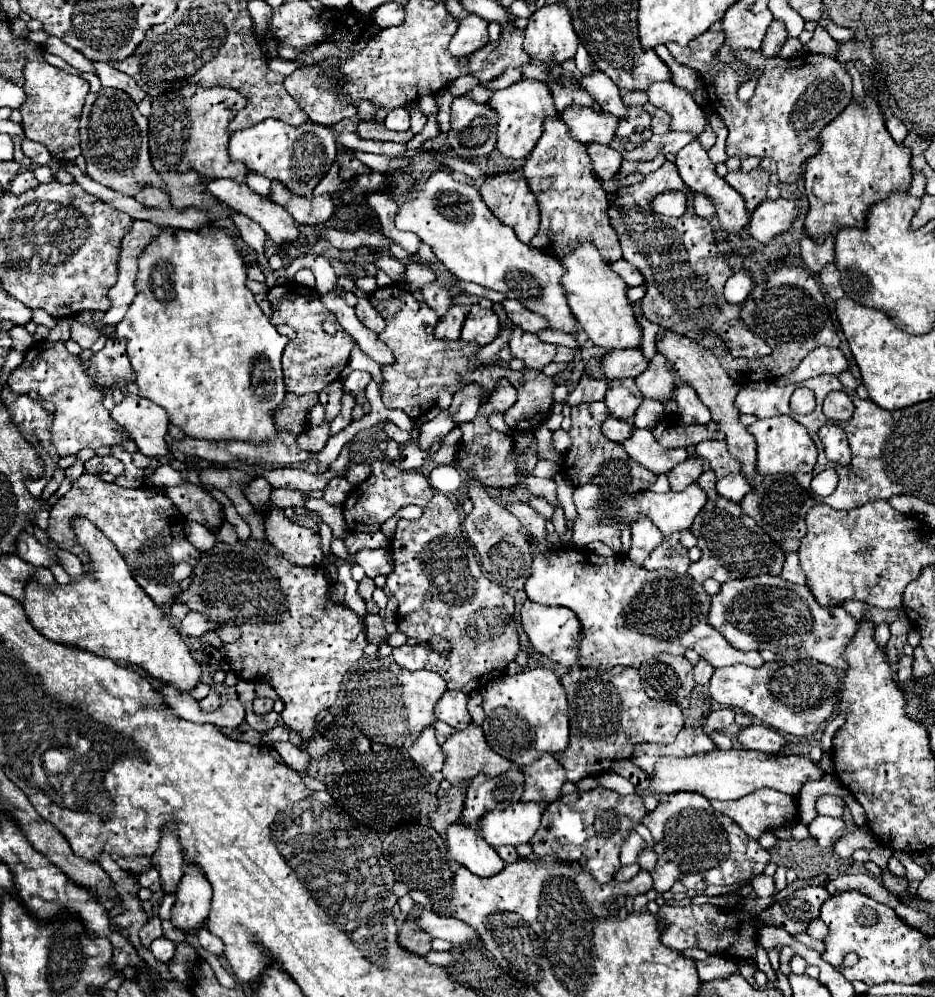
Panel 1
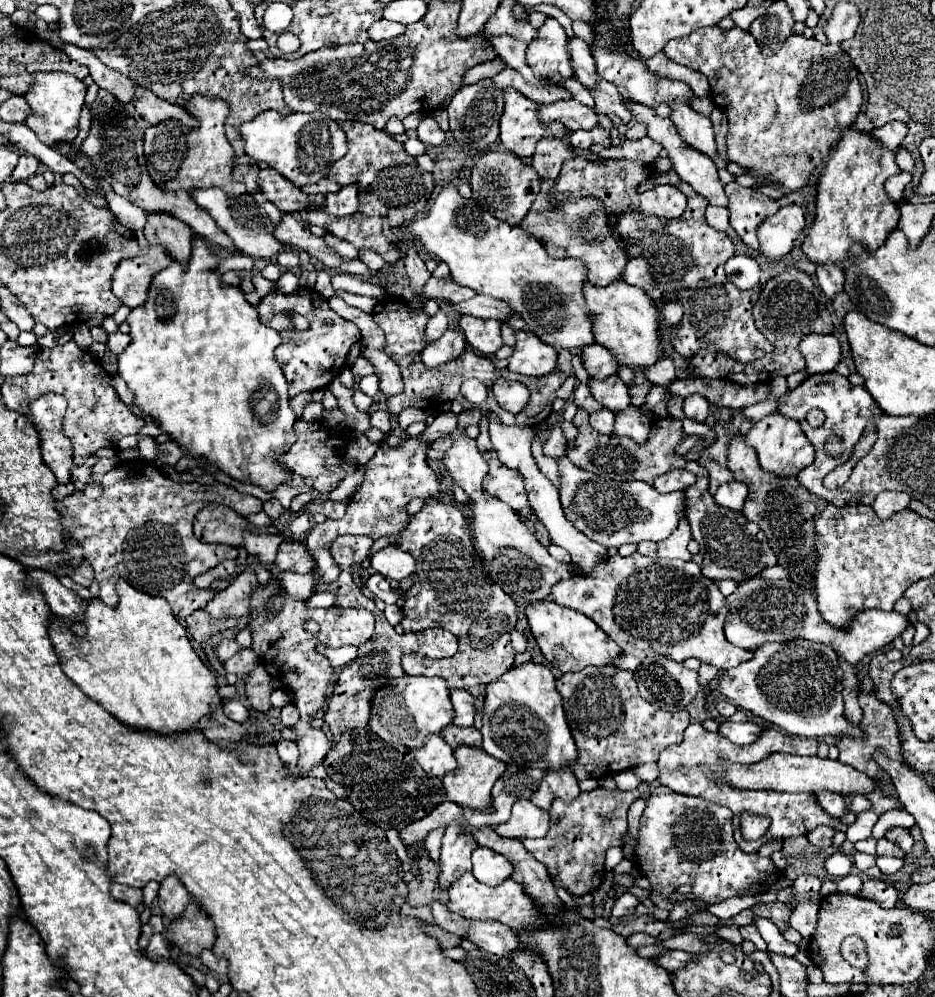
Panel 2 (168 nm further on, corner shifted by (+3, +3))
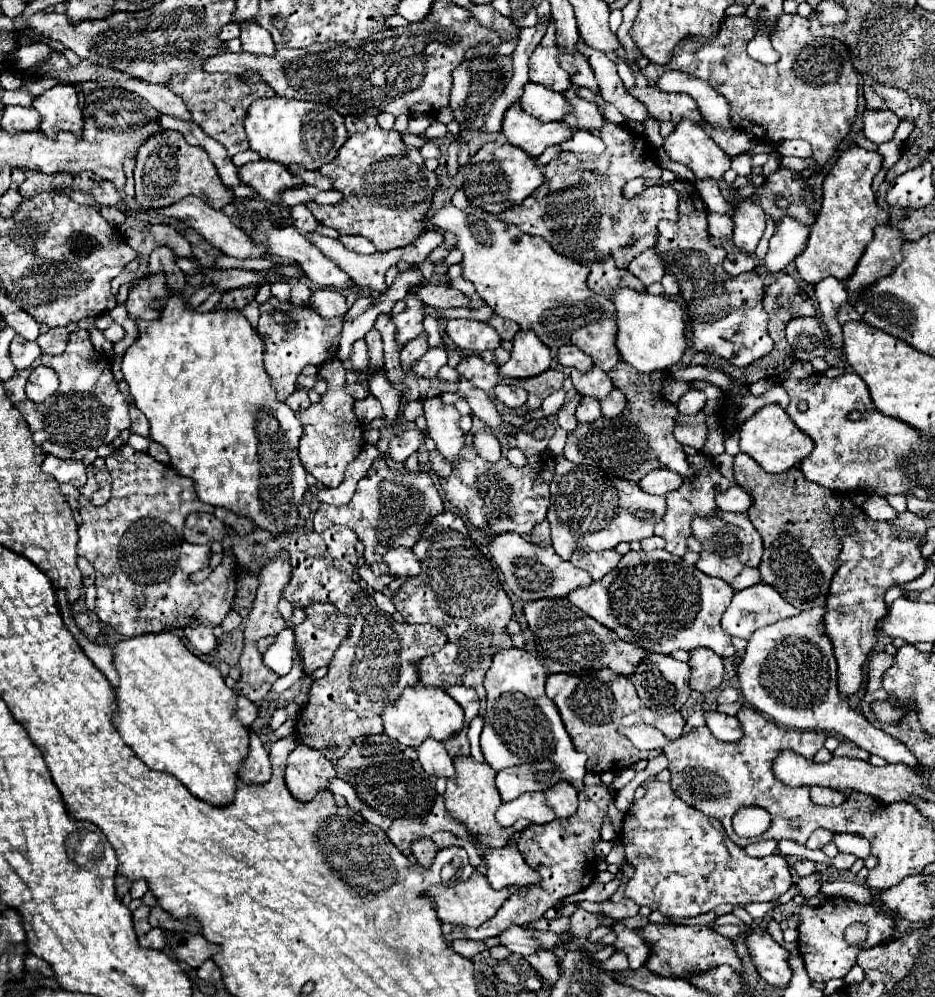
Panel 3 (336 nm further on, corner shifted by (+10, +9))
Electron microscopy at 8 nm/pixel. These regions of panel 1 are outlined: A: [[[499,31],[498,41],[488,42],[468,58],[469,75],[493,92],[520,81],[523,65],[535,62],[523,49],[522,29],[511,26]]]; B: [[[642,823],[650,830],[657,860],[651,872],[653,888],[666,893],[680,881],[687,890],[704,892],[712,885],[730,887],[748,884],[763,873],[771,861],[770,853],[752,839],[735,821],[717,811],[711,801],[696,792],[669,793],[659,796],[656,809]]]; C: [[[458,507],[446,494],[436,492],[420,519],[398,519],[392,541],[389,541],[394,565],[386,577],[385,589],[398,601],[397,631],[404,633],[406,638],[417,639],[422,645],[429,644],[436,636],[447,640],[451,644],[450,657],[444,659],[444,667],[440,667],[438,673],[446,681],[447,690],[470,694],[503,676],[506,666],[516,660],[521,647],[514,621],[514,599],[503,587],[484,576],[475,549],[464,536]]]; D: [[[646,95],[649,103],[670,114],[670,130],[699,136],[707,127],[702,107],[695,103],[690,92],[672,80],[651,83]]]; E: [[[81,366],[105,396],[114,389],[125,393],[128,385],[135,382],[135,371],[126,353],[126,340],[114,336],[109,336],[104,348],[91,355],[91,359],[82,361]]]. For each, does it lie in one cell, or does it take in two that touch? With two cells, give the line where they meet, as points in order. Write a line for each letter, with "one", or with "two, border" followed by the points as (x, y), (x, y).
A: one
B: one
C: one
D: one
E: one

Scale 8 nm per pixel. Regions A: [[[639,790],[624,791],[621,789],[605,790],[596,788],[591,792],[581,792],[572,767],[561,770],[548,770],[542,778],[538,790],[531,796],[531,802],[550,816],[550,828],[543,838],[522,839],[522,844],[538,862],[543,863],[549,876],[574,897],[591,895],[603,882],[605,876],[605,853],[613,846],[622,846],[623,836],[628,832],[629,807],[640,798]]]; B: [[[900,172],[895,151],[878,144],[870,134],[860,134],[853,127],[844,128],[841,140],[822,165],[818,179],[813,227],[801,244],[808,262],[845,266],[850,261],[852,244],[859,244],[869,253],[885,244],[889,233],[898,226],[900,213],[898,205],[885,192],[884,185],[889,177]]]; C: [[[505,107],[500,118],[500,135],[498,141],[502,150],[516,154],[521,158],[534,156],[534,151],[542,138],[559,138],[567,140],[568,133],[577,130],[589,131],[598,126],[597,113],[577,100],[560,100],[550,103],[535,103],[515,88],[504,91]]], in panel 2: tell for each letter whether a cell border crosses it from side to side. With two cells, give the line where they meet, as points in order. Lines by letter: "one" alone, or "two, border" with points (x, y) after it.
A: two, border (581, 793), (570, 801), (556, 798), (548, 811)
B: one
C: two, border (536, 103), (536, 114), (542, 122), (547, 124), (558, 120), (568, 132)

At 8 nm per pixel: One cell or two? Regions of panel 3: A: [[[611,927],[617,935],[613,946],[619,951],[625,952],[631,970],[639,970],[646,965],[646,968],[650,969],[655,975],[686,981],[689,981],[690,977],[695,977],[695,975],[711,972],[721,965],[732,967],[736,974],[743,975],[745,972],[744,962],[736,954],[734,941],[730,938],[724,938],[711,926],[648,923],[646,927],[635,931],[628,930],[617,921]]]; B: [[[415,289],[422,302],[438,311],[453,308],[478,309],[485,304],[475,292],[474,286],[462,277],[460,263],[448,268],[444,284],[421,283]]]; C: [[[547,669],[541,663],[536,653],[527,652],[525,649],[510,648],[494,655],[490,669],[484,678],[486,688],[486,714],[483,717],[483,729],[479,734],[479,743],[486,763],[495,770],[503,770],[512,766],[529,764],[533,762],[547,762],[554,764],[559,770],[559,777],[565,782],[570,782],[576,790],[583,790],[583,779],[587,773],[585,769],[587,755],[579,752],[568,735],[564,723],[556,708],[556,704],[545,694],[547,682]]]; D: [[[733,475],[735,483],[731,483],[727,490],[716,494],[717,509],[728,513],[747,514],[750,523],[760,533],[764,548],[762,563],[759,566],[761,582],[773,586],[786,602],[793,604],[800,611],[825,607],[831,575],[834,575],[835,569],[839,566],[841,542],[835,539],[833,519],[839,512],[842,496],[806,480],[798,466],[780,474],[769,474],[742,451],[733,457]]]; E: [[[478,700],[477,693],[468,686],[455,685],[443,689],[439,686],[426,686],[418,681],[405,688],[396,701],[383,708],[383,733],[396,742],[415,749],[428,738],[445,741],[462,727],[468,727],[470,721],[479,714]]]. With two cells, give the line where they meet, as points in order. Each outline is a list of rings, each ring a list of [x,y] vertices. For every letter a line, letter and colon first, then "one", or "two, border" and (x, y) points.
A: two, border (637, 931), (649, 943), (652, 949), (645, 964)
B: two, border (445, 284), (461, 291), (469, 299), (471, 307)
C: one
D: two, border (735, 482), (750, 498), (751, 503), (745, 512)
E: two, border (445, 689), (461, 708), (464, 726)

